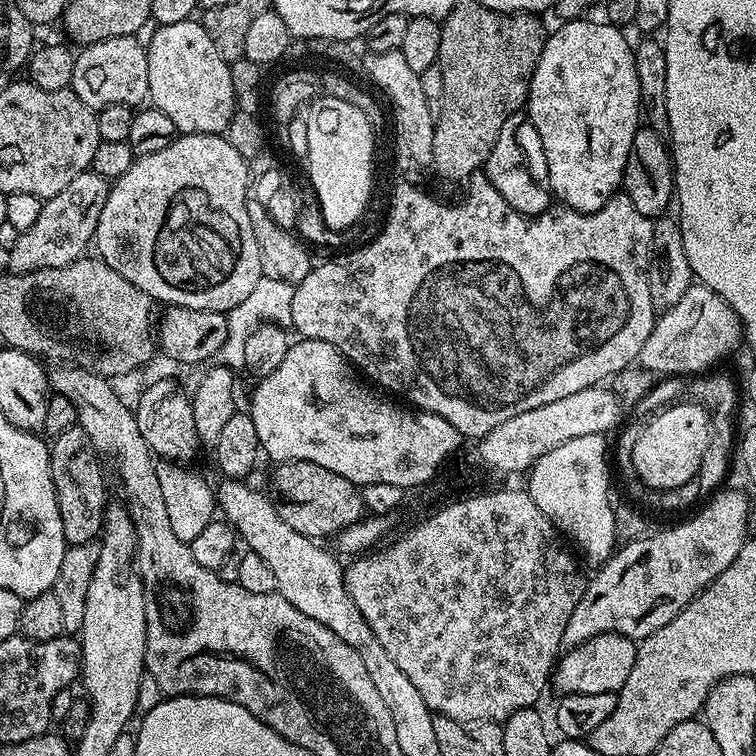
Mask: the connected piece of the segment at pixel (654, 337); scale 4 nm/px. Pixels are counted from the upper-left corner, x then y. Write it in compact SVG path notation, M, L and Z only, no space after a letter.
M694 282L675 306L657 315L650 338L646 338L646 346L640 351L638 364L660 378L704 374L719 365L716 363L726 359L739 344L742 344L742 325L736 311L714 294L714 290Z

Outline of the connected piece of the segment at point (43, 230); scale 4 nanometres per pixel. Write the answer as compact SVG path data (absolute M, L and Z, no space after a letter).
M89 170L78 174L62 194L54 194L45 200L42 214L38 214L34 226L20 233L18 242L14 242L14 250L8 252L8 272L64 267L83 257L96 239L98 218L102 218L102 206L106 206L109 187L109 180Z

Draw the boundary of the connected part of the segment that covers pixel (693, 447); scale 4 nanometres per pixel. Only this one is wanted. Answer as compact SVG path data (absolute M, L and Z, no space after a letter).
M676 402L673 408L660 412L648 425L639 429L639 436L634 442L634 470L636 478L649 490L668 492L671 488L680 488L692 484L697 479L702 466L703 451L707 448L710 412L703 404L697 402Z

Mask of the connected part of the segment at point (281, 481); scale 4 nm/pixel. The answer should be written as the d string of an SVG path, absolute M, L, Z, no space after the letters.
M283 461L279 463L274 474L274 488L279 495L277 498L280 517L286 522L288 526L293 527L304 537L310 537L315 540L324 540L336 535L346 526L352 525L354 522L363 519L365 513L363 493L361 489L343 478L340 474L334 474L333 471L326 469L324 466L319 466L317 463L306 462L292 462Z

